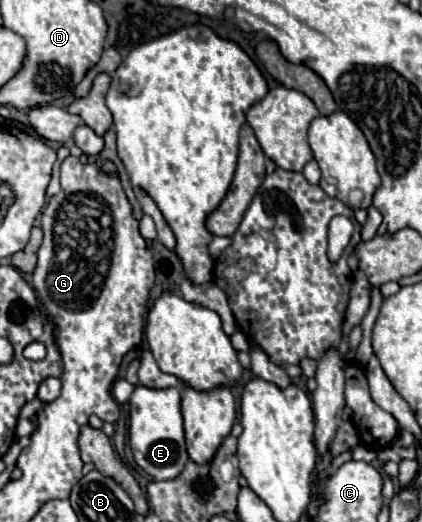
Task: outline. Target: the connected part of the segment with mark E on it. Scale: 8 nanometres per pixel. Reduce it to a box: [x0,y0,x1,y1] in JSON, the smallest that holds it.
[129,385,189,479]

